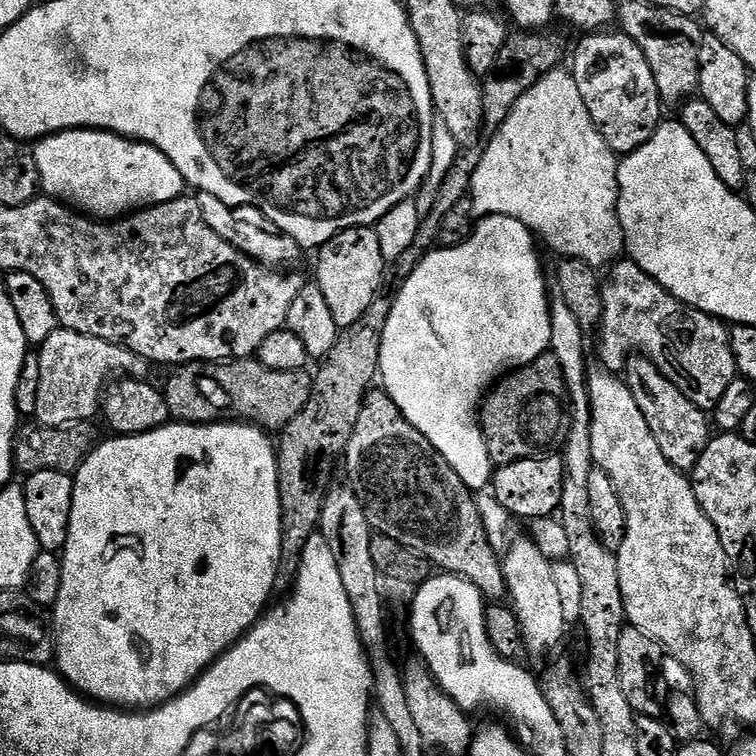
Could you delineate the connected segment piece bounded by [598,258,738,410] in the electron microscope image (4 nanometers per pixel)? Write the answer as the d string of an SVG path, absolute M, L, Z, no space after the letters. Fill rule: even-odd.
M630 258L615 261L607 272L600 290L599 363L609 370L620 370L631 352L643 353L690 402L705 410L714 409L726 388L738 378L725 321L674 298Z

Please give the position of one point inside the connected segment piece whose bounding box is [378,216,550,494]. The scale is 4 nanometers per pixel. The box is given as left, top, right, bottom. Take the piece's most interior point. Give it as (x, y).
(468, 315)

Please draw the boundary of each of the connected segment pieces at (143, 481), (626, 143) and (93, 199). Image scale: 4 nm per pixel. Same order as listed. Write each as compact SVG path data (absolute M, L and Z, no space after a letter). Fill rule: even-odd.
M169 422L155 428L149 432L143 432L137 436L122 436L119 434L111 437L113 440L101 439L93 448L92 452L80 464L74 473L72 485L74 486L74 502L70 510L70 530L68 531L68 541L62 553L60 565L62 566L62 586L58 590L58 598L54 605L56 620L54 616L54 664L61 676L74 688L81 696L99 702L104 706L111 706L117 710L147 710L164 704L179 696L189 684L193 684L206 669L213 664L217 658L228 651L244 633L249 632L254 627L256 621L264 615L269 607L268 599L274 596L276 587L276 571L280 568L280 546L282 532L282 510L280 509L280 491L278 490L278 462L276 461L276 448L274 440L264 429L256 427L254 424L243 422L217 422L214 424L182 424L179 422Z
M601 30L595 34L585 35L584 41L577 46L576 53L572 56L570 71L578 86L578 94L582 96L583 108L590 114L602 138L612 147L613 152L627 154L641 148L656 133L656 127L662 123L662 115L660 116L662 101L642 50L638 50L636 43L625 36L623 31L612 31Z
M73 128L71 132L55 132L35 145L34 155L43 195L101 222L119 220L131 216L134 212L140 212L143 208L153 208L162 202L179 200L186 192L184 179L164 154L149 144L117 136L114 132L86 128Z

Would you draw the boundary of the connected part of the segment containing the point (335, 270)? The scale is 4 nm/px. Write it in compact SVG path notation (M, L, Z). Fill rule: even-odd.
M375 227L342 230L321 244L315 256L314 283L326 297L326 306L330 306L330 314L334 314L336 327L343 330L354 326L354 322L358 322L358 318L370 310L386 284L386 261L382 246L378 246Z

